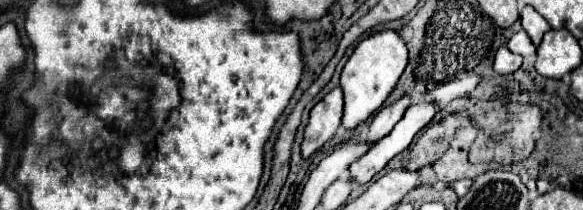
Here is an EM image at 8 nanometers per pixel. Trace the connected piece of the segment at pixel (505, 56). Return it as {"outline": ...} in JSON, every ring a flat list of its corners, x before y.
{"outline":[[500,46,494,58,494,70,496,74,512,74,522,66,522,56,512,54,506,46]]}

